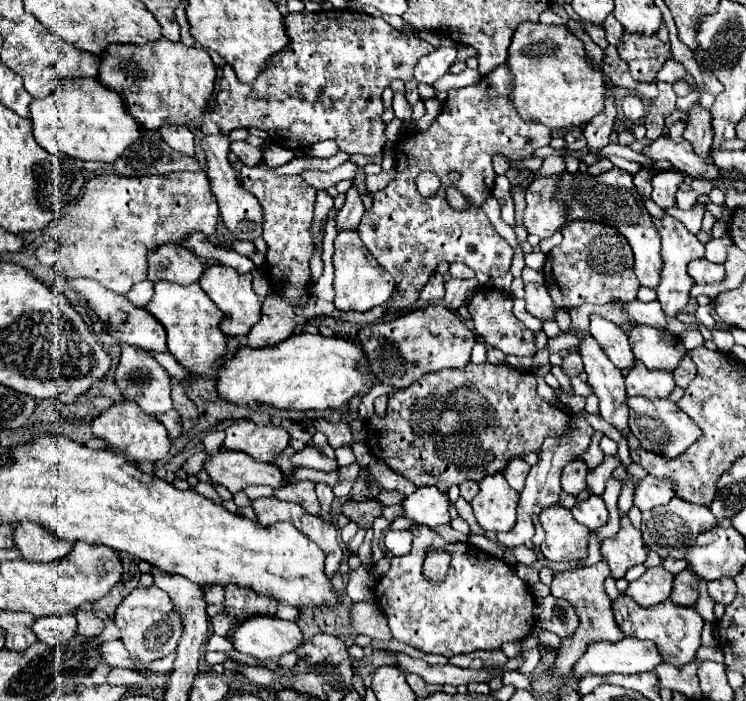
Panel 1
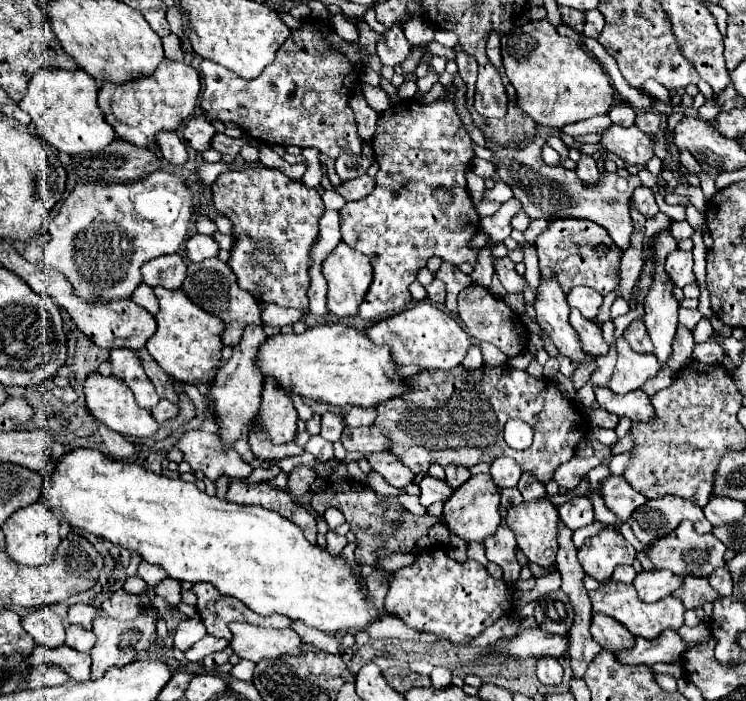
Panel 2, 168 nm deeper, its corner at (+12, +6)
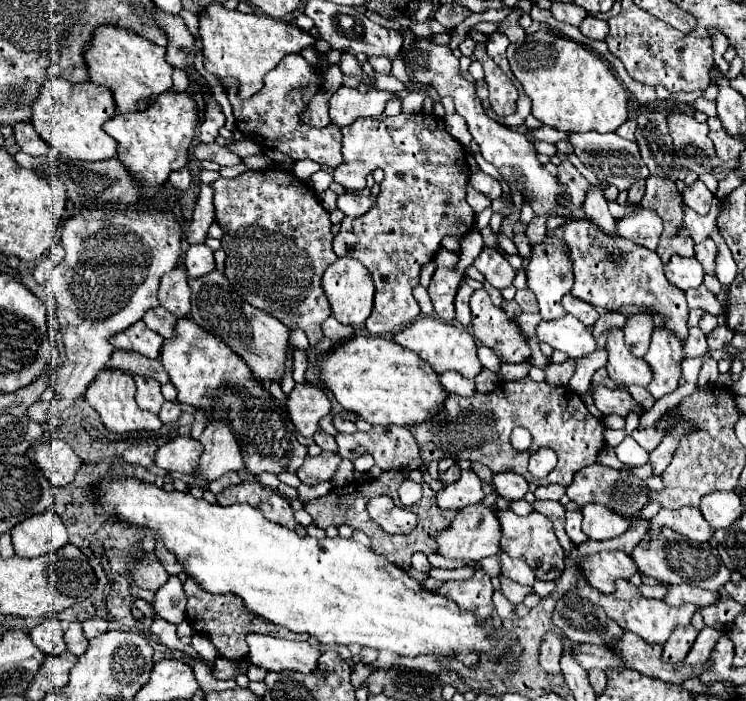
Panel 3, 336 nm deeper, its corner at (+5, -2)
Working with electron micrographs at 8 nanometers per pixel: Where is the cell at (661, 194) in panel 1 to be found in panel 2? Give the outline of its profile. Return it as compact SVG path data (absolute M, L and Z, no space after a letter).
M640 185L638 189L634 189L634 197L632 197L634 205L646 215L646 217L654 217L658 213L658 205L656 205L656 199L654 199L654 193L650 187L646 185Z

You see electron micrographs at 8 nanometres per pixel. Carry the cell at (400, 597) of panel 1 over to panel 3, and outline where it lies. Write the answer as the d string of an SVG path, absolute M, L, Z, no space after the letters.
M477 571L467 581L445 581L441 589L435 593L441 593L449 599L453 599L461 609L475 611L479 621L485 621L493 615L493 585L489 581L489 575L485 571Z

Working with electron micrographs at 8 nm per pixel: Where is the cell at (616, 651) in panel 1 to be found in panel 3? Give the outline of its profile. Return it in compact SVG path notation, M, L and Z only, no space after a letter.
M687 625L687 627L677 627L669 641L663 645L663 657L667 657L667 661L671 663L679 663L687 657L691 645L695 643L699 631L693 627L693 625Z

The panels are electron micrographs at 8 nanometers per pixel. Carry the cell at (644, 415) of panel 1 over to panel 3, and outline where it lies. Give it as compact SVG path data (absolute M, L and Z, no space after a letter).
M591 385L591 395L595 401L595 407L603 413L603 415L621 415L627 417L629 409L641 411L641 407L631 399L629 391L623 387L619 389L609 389L605 385Z

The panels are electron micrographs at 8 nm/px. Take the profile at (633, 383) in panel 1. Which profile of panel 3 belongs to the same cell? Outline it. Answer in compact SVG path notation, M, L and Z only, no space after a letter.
M613 327L609 331L605 351L607 351L605 369L617 385L621 387L643 385L645 387L647 381L651 381L651 371L647 371L647 365L643 365L643 359L631 357L627 347L623 345L623 331L619 327Z

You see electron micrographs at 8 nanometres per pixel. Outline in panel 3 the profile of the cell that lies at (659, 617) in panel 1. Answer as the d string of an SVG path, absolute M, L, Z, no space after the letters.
M585 581L579 583L577 589L573 589L571 593L579 595L579 597L587 597L589 601L595 601L595 605L603 605L603 609L607 609L609 617L615 617L615 621L619 621L619 625L623 625L625 631L637 633L641 639L645 639L647 643L665 643L669 639L669 635L673 633L675 627L679 625L689 625L693 613L697 611L695 605L681 605L681 607L669 607L665 601L657 601L657 599L647 599L641 595L641 589L635 587L631 581L617 581L617 591L603 597L601 593L595 593Z

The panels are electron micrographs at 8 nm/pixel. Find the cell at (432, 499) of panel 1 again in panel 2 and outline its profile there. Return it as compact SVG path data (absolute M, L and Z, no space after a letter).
M426 475L422 481L420 481L420 503L424 507L430 507L432 503L436 501L442 501L442 499L448 499L452 495L452 489L448 487L448 483L432 477L432 475Z

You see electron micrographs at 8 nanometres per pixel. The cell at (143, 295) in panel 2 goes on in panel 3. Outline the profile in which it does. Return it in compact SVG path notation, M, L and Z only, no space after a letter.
M155 307L155 309L147 311L145 317L143 317L143 321L145 321L155 333L159 333L159 335L163 335L163 337L167 337L167 339L175 339L175 323L177 323L177 319L171 317L171 313L163 311L161 307Z

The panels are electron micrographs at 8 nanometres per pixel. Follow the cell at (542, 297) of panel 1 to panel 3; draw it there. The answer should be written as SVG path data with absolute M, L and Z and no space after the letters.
M485 247L473 261L473 267L483 273L485 281L489 281L495 289L505 289L513 283L515 279L515 271L511 269L511 265L501 257L501 253L497 249Z

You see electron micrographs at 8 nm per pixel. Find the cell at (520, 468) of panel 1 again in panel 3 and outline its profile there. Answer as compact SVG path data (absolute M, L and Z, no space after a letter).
M503 471L503 473L495 473L493 477L497 493L503 495L505 499L523 499L527 493L527 481L511 471Z

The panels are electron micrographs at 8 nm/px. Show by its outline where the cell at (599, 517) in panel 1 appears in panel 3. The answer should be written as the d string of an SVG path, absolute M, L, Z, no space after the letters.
M567 511L565 533L567 533L567 537L569 537L575 545L587 541L587 537L583 537L583 531L581 531L581 519L583 519L581 511Z

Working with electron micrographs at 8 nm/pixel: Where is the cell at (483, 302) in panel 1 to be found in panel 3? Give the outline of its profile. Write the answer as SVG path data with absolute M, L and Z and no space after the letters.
M477 289L471 297L473 335L487 347L495 349L503 363L523 363L531 357L529 345L521 339L515 323L503 309L495 307L485 289Z

